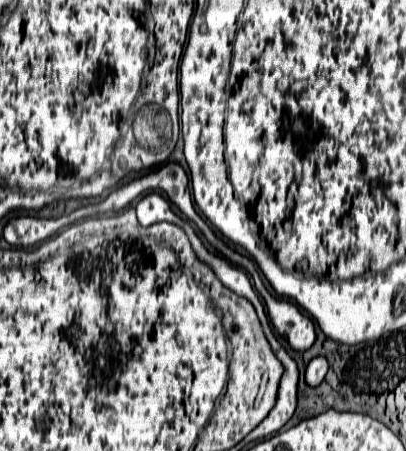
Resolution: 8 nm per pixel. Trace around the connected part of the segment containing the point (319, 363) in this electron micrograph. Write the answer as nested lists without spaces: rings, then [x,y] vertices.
[[[314,357],[308,367],[306,367],[306,385],[308,387],[318,387],[328,371],[328,361],[324,357]]]

